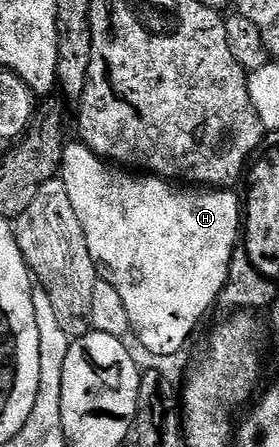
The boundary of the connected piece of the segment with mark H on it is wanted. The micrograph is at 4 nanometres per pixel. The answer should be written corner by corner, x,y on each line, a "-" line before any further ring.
83,143
75,144
67,144
62,153
60,179
68,187
76,219
84,227
84,239
94,264
120,293
133,336
138,336
139,343
158,357
174,357
185,347
202,316
216,305
230,280
230,260
244,221
239,194
237,197
236,192
225,188
207,191
202,187
183,187
165,177
139,175
103,160

